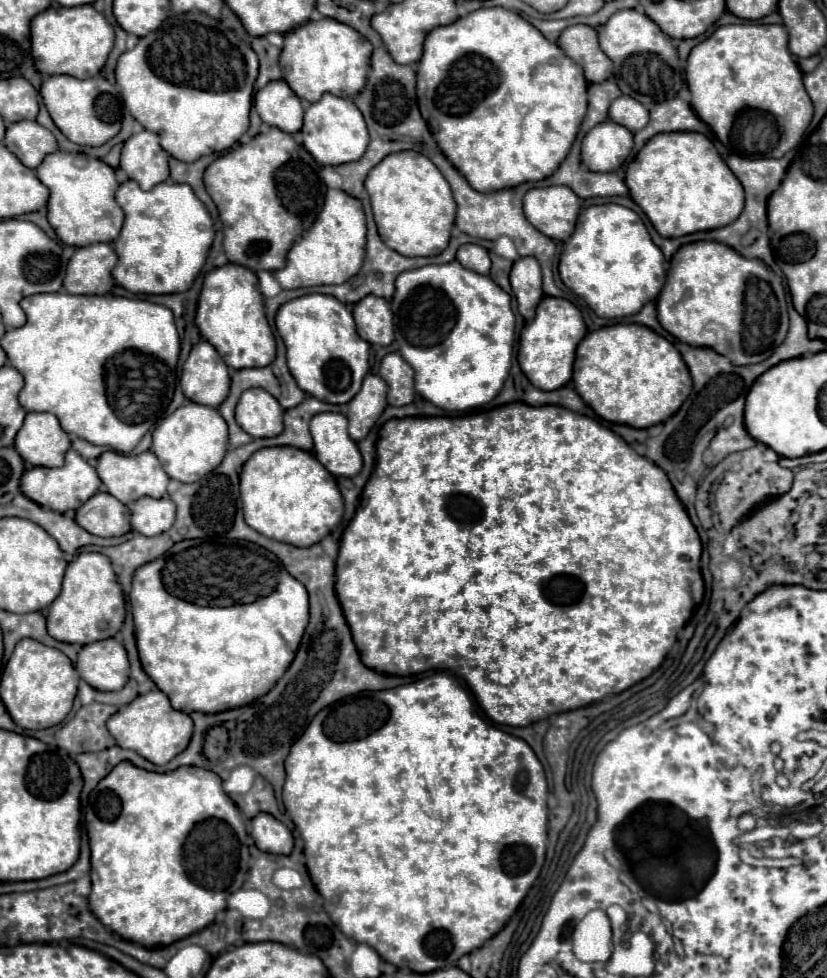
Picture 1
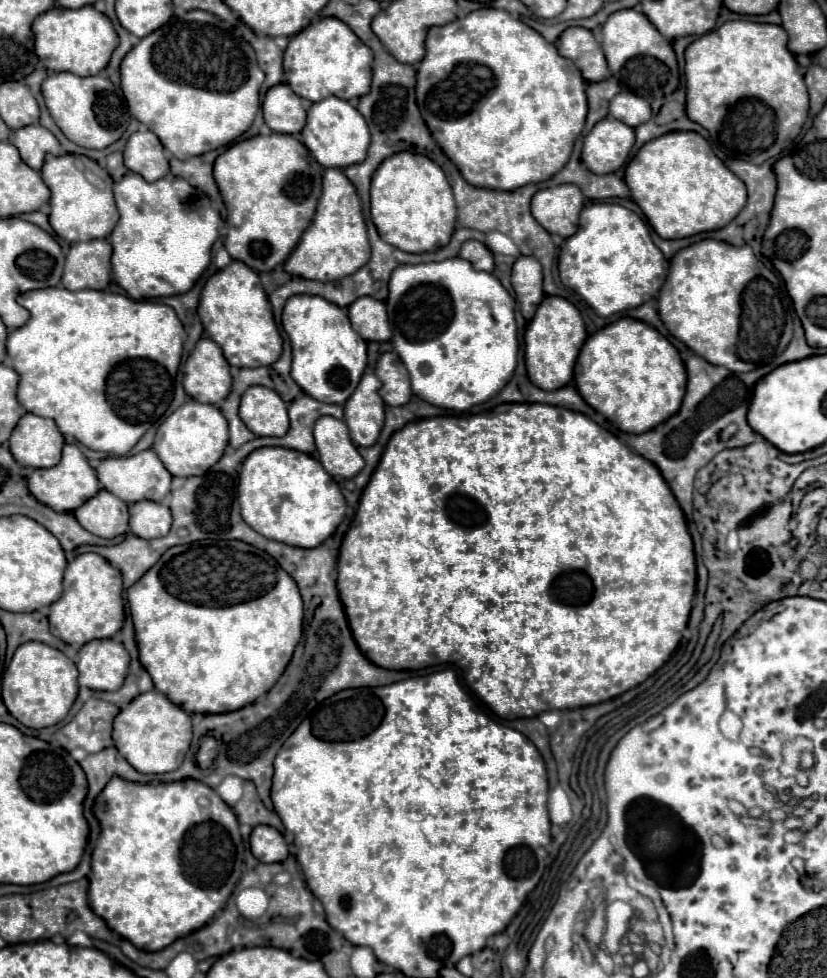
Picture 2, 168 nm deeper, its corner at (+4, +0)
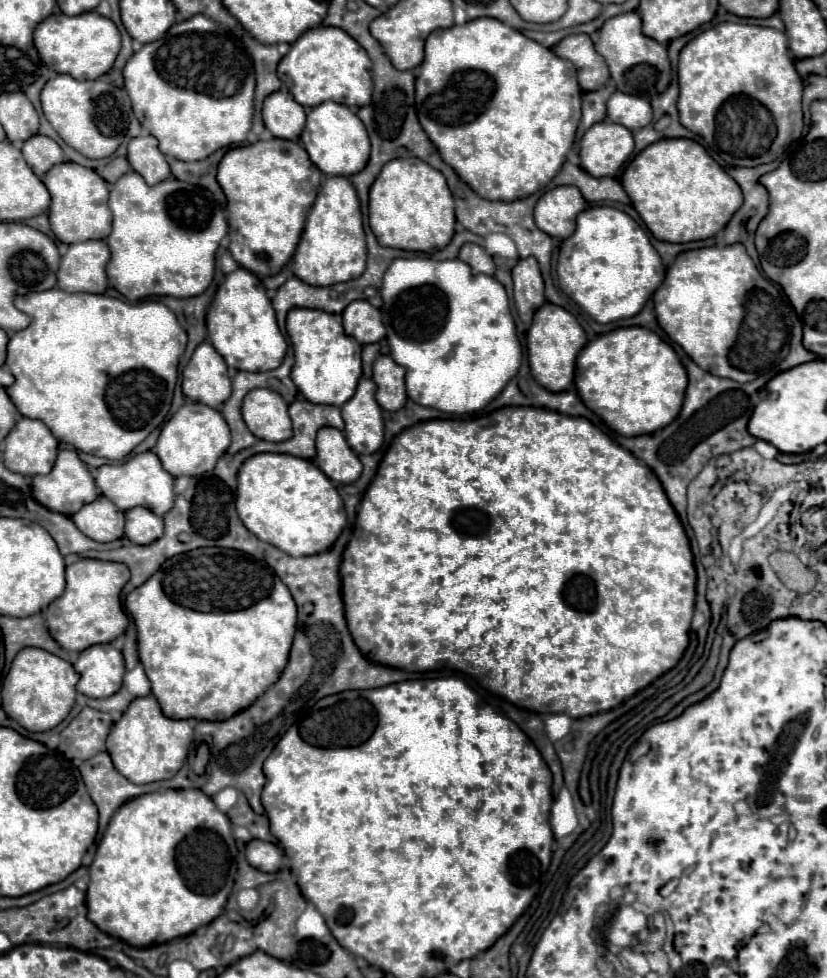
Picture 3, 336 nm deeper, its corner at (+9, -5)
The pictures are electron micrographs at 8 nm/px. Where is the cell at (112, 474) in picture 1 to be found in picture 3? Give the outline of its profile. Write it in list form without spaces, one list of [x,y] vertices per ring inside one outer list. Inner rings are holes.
[[[152,451],[138,453],[124,463],[102,465],[96,471],[94,479],[96,479],[96,487],[100,489],[100,493],[106,495],[122,511],[128,511],[128,509],[140,505],[140,507],[154,511],[156,515],[164,515],[174,505],[174,491],[172,491],[174,477],[162,469],[160,459]]]

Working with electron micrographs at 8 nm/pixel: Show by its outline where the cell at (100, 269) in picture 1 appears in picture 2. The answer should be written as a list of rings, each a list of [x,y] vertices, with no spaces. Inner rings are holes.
[[[91,240],[73,244],[67,260],[61,284],[67,290],[105,290],[111,280],[111,244],[109,240]]]

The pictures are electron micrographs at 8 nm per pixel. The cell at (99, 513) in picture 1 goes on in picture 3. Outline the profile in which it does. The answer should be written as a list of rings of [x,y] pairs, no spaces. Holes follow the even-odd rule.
[[[104,495],[72,515],[76,527],[90,539],[108,543],[124,535],[124,513]]]

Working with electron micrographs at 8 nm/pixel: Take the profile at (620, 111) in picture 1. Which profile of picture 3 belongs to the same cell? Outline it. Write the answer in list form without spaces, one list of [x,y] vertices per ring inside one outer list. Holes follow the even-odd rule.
[[[616,91],[608,99],[608,119],[634,131],[646,127],[652,121],[652,107],[644,99]]]

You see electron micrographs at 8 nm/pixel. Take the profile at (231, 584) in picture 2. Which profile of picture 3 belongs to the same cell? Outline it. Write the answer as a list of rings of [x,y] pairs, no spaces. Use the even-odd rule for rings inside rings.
[[[220,547],[170,557],[146,583],[126,595],[124,605],[136,625],[138,655],[152,683],[152,695],[170,719],[224,721],[250,707],[278,681],[297,627],[296,603],[274,569],[246,553]]]

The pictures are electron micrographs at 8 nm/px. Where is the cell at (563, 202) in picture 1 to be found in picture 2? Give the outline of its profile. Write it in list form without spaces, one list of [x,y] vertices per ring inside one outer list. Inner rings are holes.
[[[559,184],[539,190],[533,196],[531,214],[549,234],[569,238],[577,230],[583,200],[585,198],[577,186]]]

